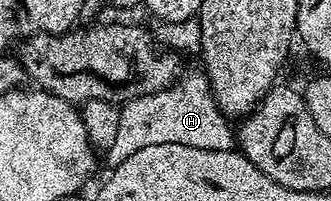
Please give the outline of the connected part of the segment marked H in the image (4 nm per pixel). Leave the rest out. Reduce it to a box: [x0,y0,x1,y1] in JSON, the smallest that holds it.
[105,71,237,167]

